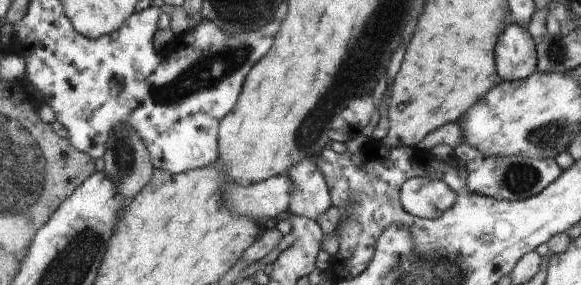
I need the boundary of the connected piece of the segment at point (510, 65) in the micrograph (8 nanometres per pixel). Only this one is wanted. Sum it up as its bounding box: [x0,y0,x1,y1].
[495,20,539,81]

